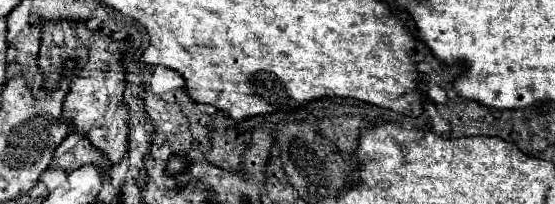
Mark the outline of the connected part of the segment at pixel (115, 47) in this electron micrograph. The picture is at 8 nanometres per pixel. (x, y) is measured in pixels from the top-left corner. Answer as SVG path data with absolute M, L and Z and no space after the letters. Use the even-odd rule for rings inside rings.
M53 19L43 23L41 51L37 59L39 67L43 69L43 85L47 89L57 87L57 81L61 81L65 61L67 59L77 61L75 69L71 71L71 91L65 97L63 115L65 121L69 121L71 125L71 133L83 131L85 137L97 149L107 153L111 165L117 165L127 151L129 113L123 101L125 67L121 63L121 57L127 49L129 49L129 41L113 41L109 35L103 35L101 31L88 29L85 21ZM105 43L113 43L113 45L105 45Z

